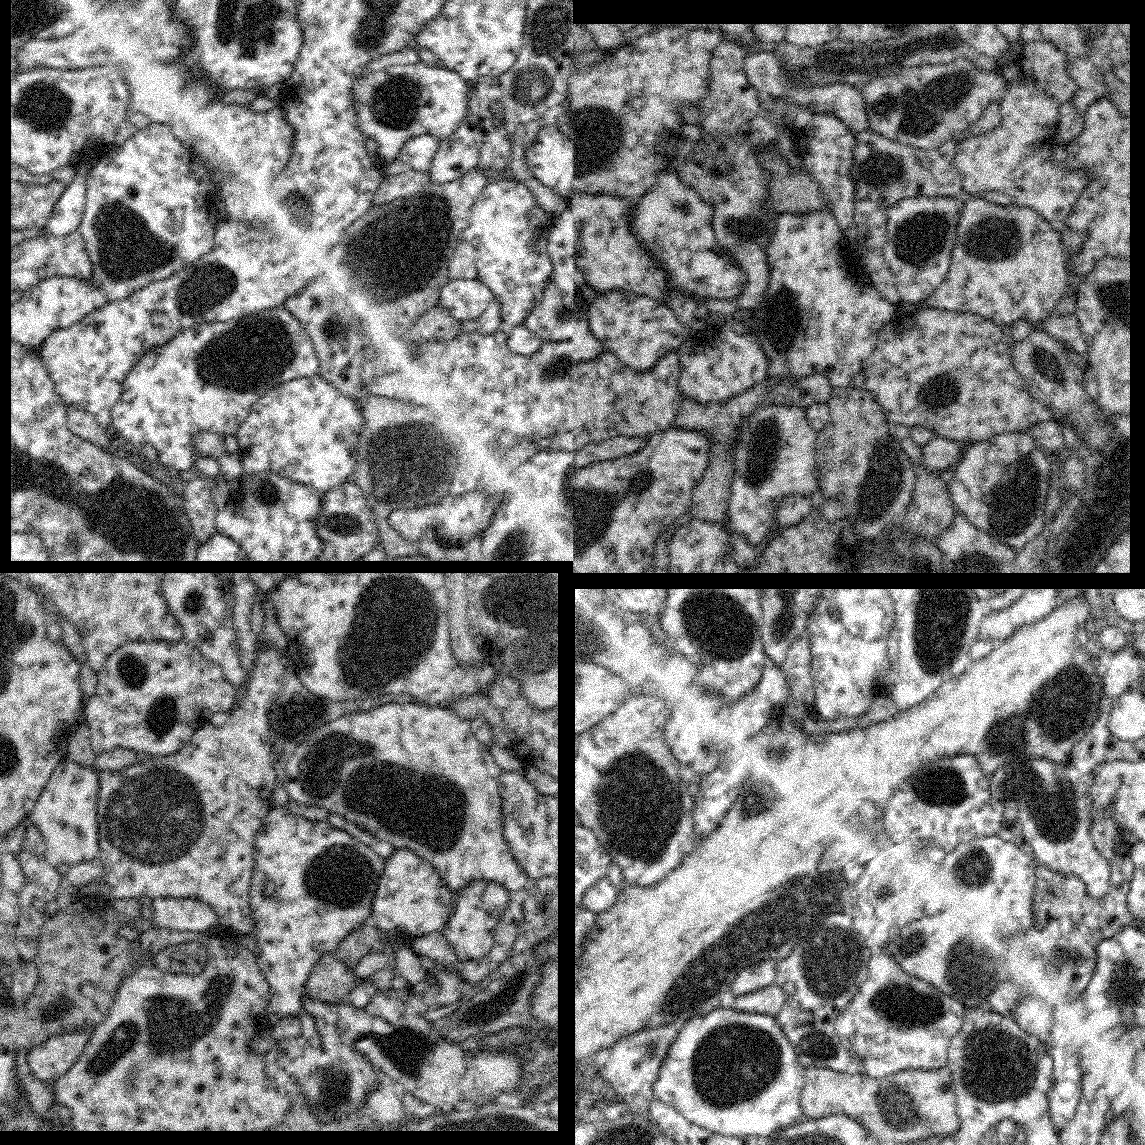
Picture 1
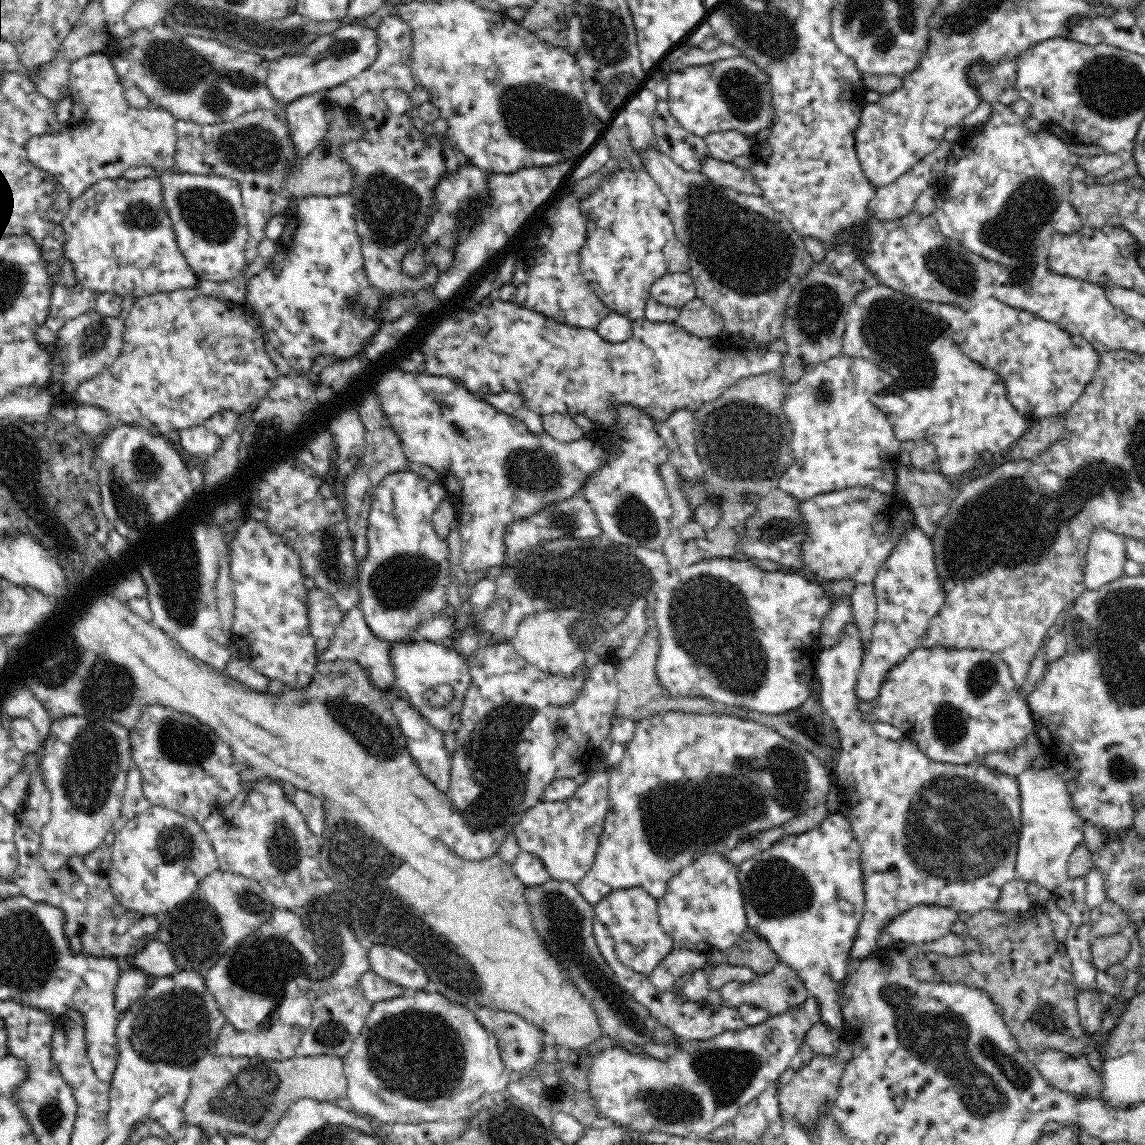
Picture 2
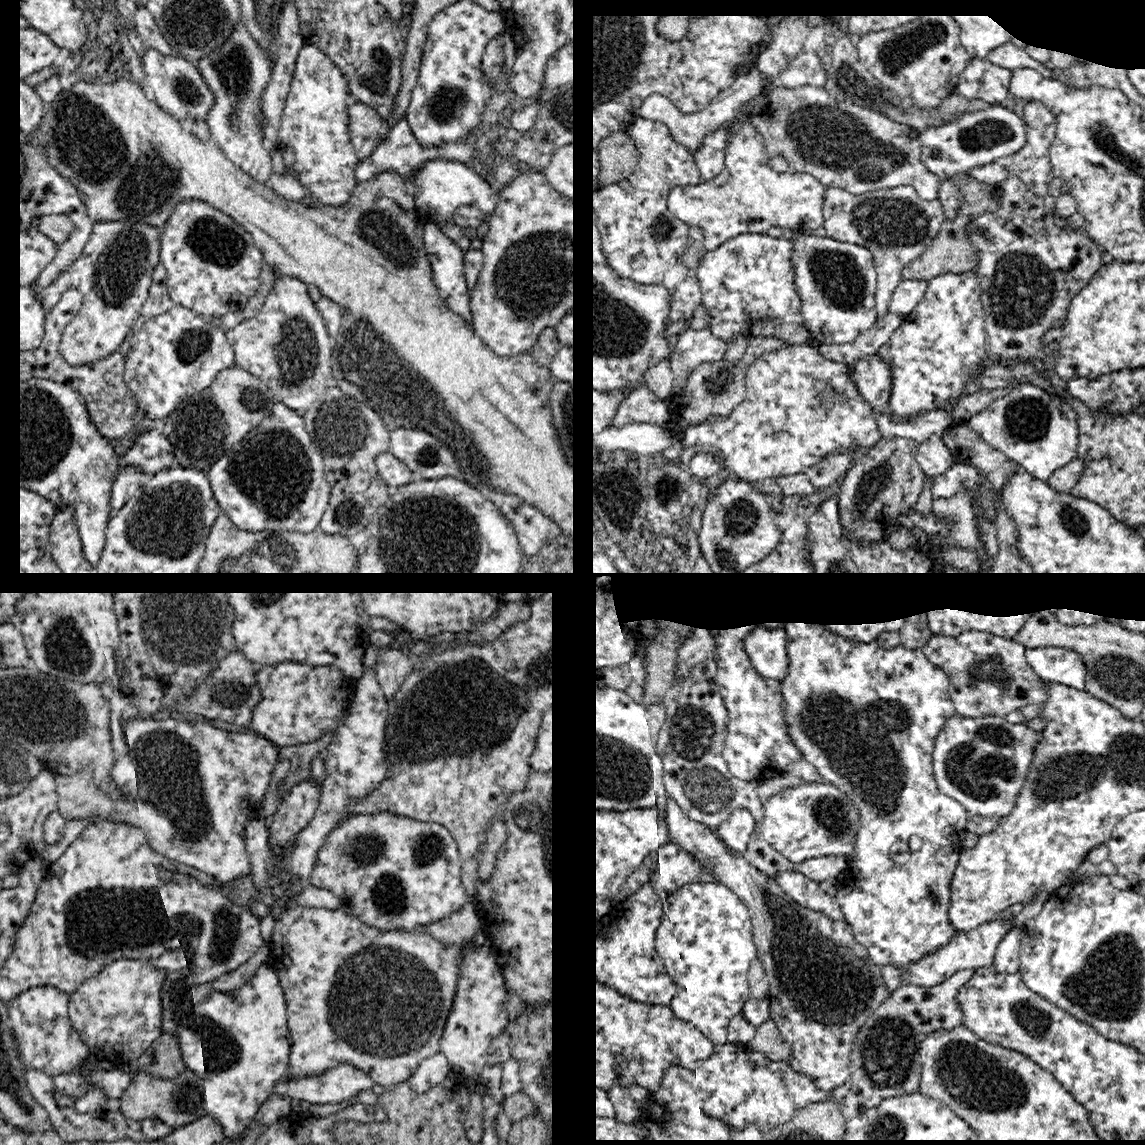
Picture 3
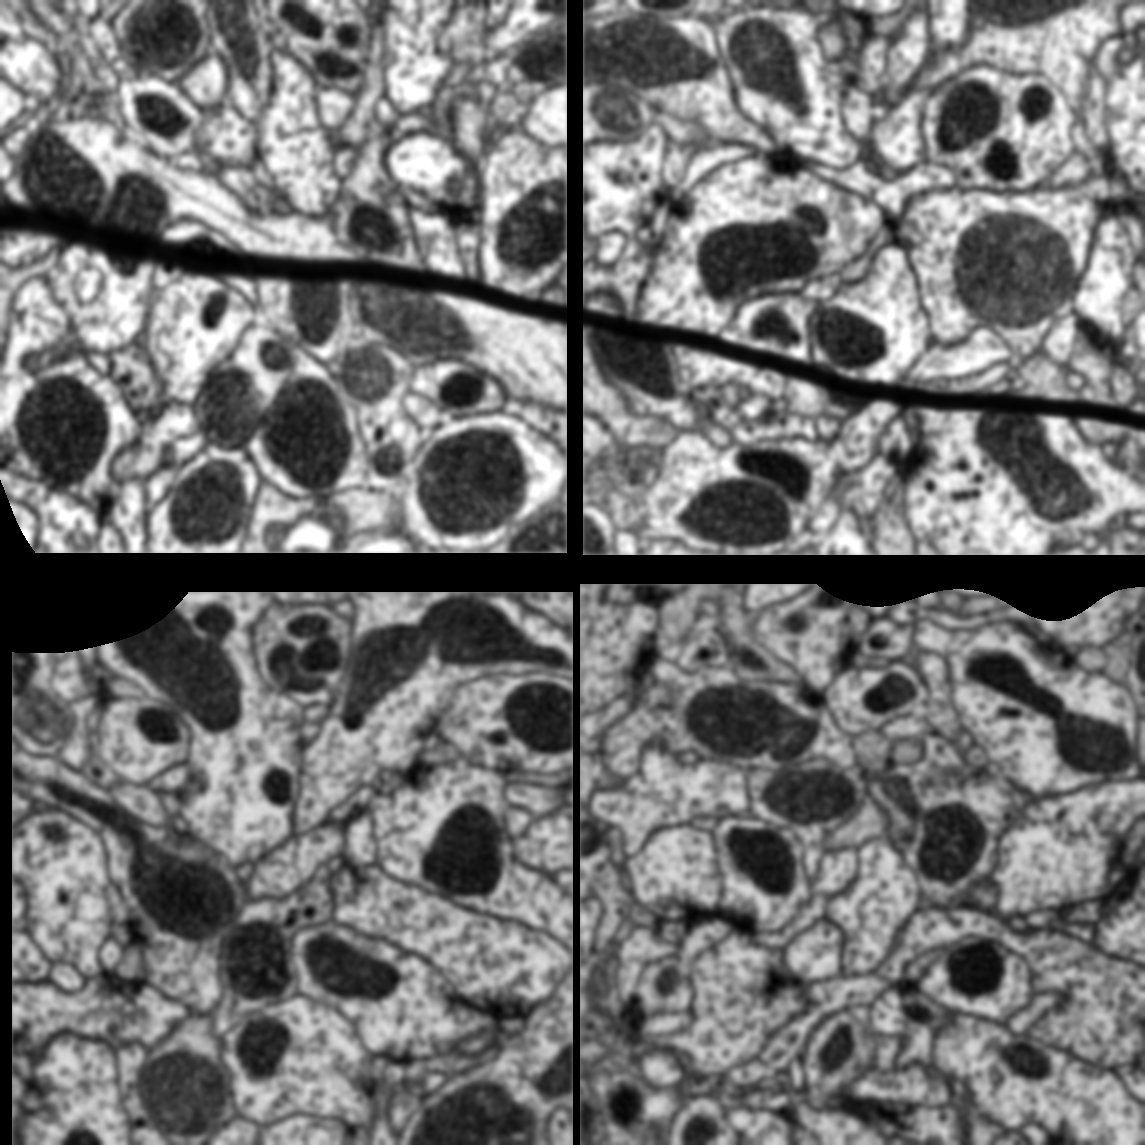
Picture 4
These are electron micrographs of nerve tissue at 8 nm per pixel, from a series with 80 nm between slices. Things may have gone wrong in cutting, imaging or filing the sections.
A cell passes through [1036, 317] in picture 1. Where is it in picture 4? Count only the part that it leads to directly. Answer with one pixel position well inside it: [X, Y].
[675, 875]

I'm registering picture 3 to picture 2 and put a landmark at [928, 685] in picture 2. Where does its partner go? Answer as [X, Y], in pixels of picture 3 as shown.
[370, 855]

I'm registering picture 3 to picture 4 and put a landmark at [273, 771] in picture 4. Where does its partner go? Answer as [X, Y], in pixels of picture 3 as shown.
[931, 872]

